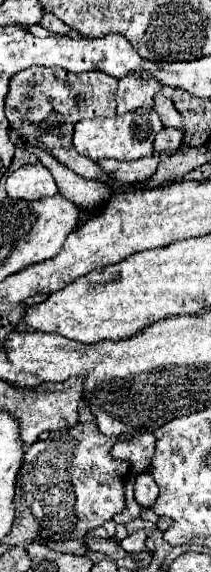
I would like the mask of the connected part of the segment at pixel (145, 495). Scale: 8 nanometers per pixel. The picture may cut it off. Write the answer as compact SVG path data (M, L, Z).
M147 472L137 474L137 478L135 478L135 500L137 500L137 504L143 508L149 508L155 502L157 494L159 494L159 488L157 488L155 480L151 478L151 474L147 474Z

